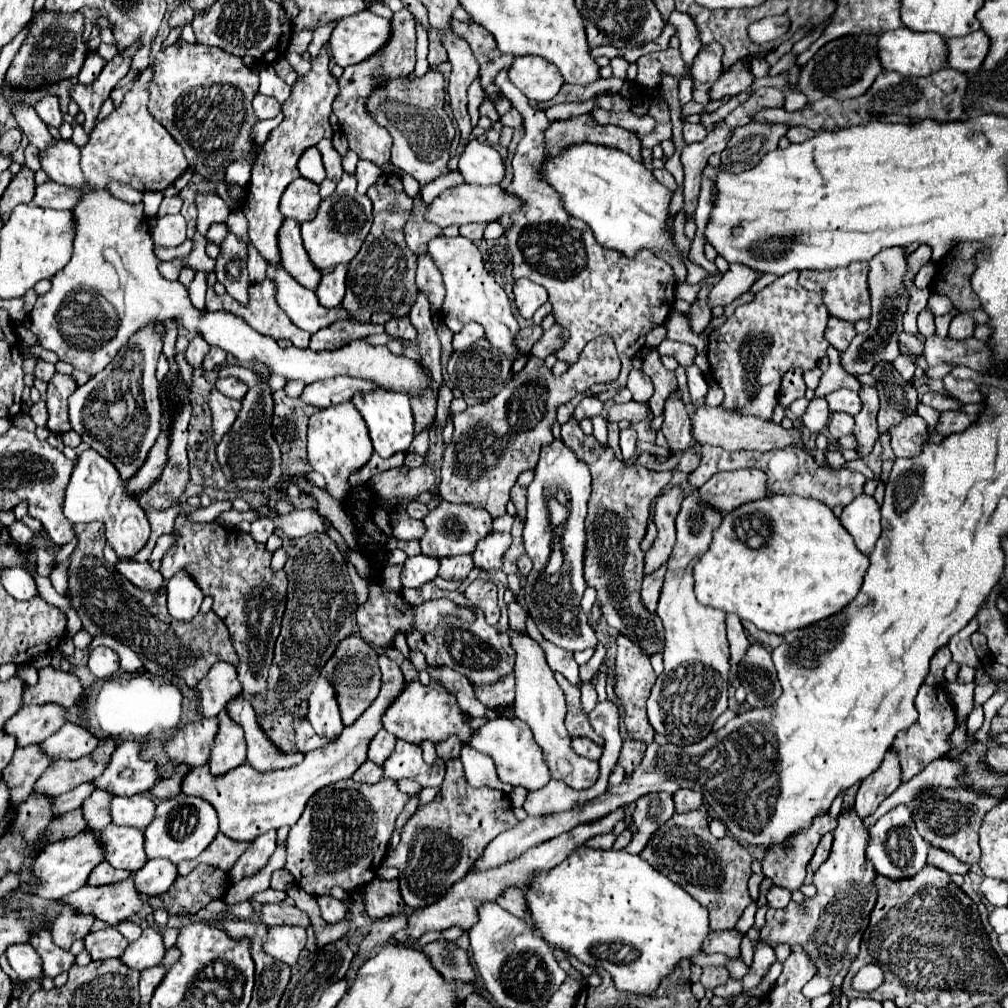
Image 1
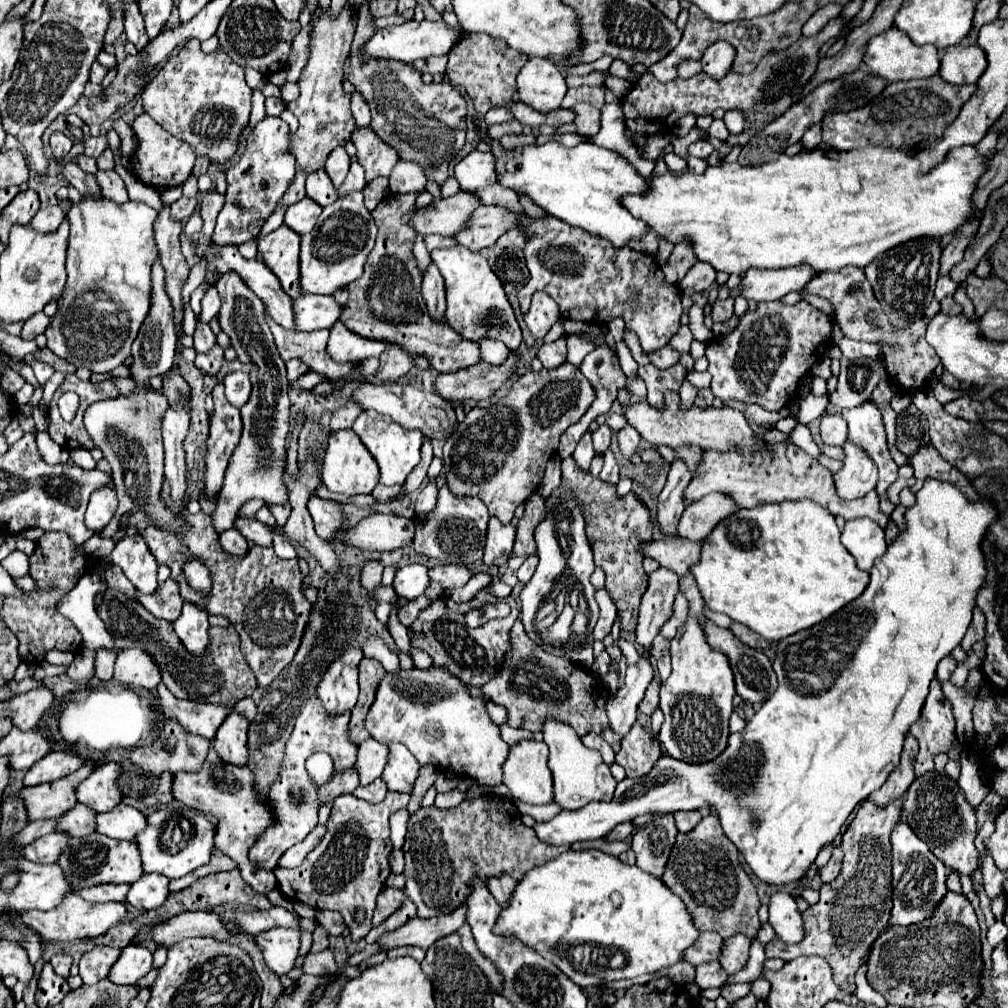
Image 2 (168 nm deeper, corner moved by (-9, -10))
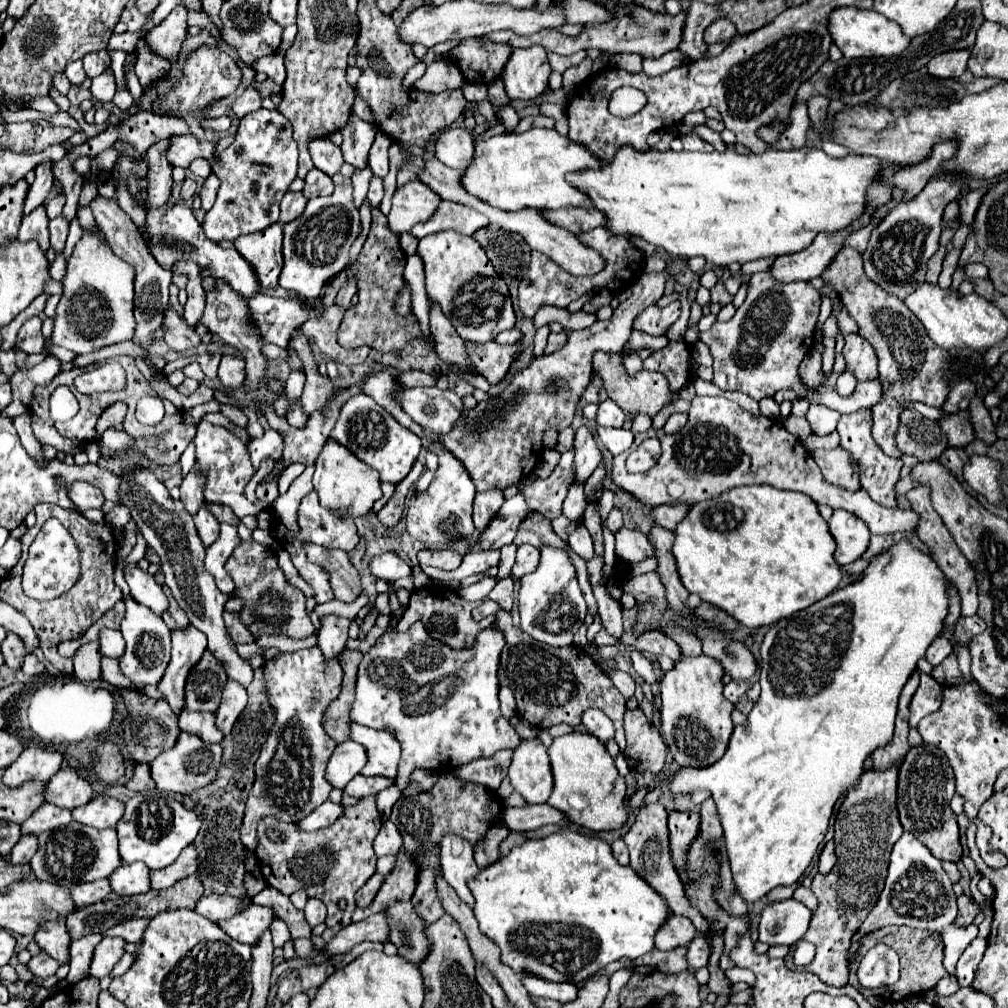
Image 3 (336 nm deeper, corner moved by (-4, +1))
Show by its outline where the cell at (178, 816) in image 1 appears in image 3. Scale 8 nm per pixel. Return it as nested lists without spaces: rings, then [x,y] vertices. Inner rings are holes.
[[[165,792],[135,794],[125,802],[125,814],[117,822],[119,854],[123,862],[145,862],[151,870],[165,868],[175,862],[185,846],[189,846],[201,828],[201,820],[195,812],[173,800]]]

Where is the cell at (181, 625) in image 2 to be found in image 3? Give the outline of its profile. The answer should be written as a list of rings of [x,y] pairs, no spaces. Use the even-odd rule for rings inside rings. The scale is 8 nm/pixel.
[[[195,626],[175,630],[171,638],[171,662],[159,682],[159,690],[165,694],[171,710],[179,714],[185,708],[185,678],[189,678],[189,670],[201,660],[201,654],[207,648],[207,638]]]

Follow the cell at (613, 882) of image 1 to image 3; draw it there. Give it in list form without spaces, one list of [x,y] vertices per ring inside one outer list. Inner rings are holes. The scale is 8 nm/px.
[[[569,828],[553,832],[551,836],[545,836],[539,840],[527,840],[521,846],[515,846],[507,856],[501,856],[497,862],[493,862],[493,866],[479,870],[479,874],[473,880],[469,880],[469,888],[471,888],[471,894],[475,896],[473,914],[479,922],[479,930],[481,930],[481,934],[485,934],[491,942],[495,942],[499,946],[501,962],[511,966],[517,974],[537,974],[549,982],[575,982],[575,984],[579,984],[587,976],[605,968],[609,962],[615,962],[619,958],[635,960],[635,958],[643,956],[645,952],[651,952],[655,932],[669,918],[669,910],[665,906],[665,900],[647,882],[643,882],[629,866],[619,866],[611,854],[611,846],[605,840],[601,840],[597,836],[583,836],[583,834],[573,832]]]

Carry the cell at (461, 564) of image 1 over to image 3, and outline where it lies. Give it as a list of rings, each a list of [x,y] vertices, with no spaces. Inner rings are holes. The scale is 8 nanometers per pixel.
[[[421,550],[417,554],[419,564],[427,564],[427,566],[435,566],[441,570],[455,570],[461,564],[461,554],[455,550]]]

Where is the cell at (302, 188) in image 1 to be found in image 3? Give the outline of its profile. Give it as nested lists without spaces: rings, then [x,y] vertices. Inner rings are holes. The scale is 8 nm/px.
[[[287,192],[281,200],[281,218],[279,218],[279,222],[287,224],[287,222],[299,218],[301,212],[305,210],[305,204],[307,204],[307,198],[303,196],[303,192]]]

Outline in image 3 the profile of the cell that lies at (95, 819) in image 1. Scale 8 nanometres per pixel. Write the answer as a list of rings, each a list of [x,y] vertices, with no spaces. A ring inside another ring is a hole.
[[[41,804],[37,812],[33,812],[25,822],[21,822],[23,834],[41,834],[45,830],[61,828],[71,822],[71,812],[57,808],[53,804]]]

